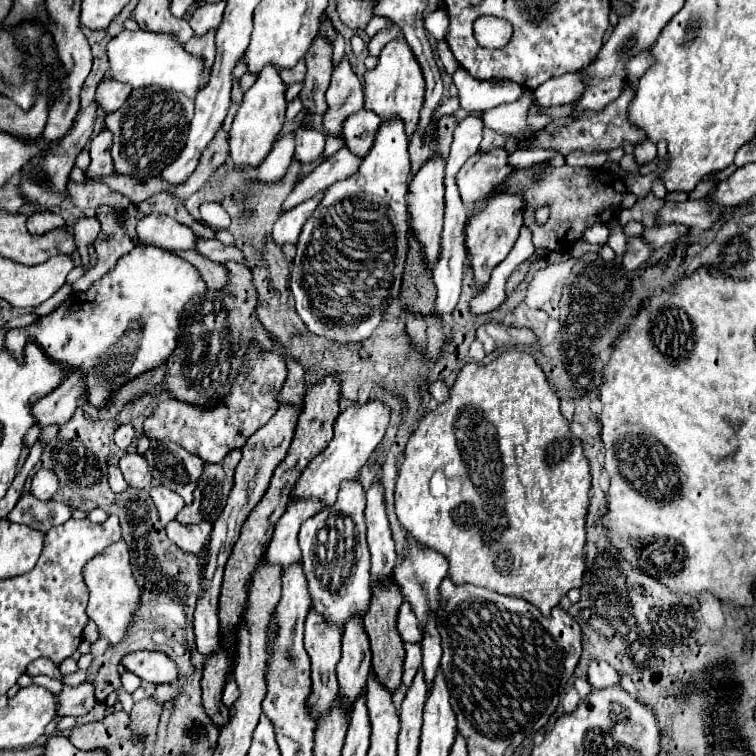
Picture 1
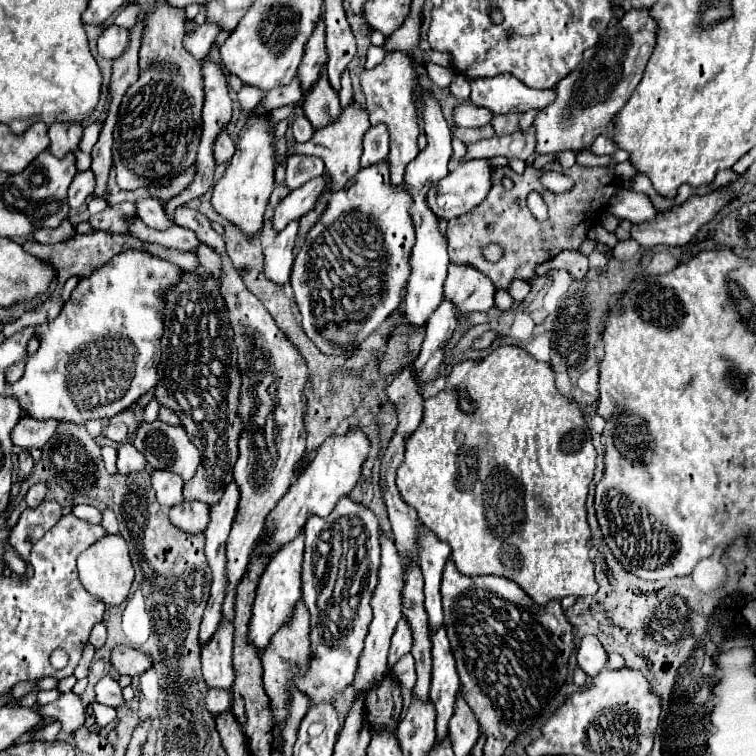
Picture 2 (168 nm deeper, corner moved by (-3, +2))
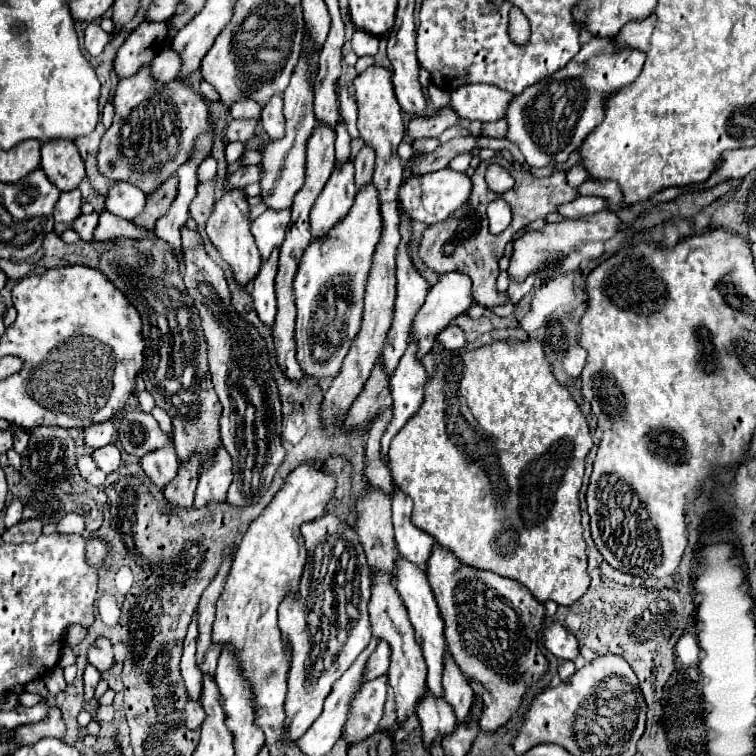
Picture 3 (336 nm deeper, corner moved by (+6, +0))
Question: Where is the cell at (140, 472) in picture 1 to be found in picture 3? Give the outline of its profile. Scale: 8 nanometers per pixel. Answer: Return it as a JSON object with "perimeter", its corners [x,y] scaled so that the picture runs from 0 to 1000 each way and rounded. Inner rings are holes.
{"perimeter":[[[143,587],[143,590],[135,590],[135,593],[127,593],[124,595],[124,608],[127,608],[127,614],[130,614],[130,619],[132,622],[138,622],[140,627],[146,627],[146,624],[151,624],[153,619],[159,619],[159,593],[156,590],[151,590],[151,587]]]}

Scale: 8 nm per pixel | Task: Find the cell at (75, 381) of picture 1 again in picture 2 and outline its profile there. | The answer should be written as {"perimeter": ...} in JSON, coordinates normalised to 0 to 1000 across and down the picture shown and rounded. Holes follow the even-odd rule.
{"perimeter":[[[28,553],[22,563],[15,569],[15,582],[25,593],[54,593],[75,569],[75,556],[46,556],[46,553]]]}

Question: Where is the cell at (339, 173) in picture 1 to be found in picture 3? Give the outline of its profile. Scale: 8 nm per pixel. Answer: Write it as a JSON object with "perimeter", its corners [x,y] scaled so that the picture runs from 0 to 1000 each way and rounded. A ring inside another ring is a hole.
{"perimeter":[[[354,275],[344,288],[333,294],[333,310],[347,341],[354,341],[357,333],[376,320],[384,283],[384,275],[378,275],[376,280],[360,280],[360,275]]]}

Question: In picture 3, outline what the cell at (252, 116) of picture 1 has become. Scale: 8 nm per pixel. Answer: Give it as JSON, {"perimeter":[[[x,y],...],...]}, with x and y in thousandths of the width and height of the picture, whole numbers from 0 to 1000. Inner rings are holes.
{"perimeter":[[[304,249],[294,257],[294,262],[283,270],[283,278],[280,283],[275,286],[275,294],[272,294],[272,307],[275,307],[275,315],[283,320],[283,325],[291,331],[294,341],[302,347],[302,352],[307,354],[307,362],[312,368],[312,373],[317,376],[328,376],[344,349],[347,349],[347,339],[333,317],[333,307],[331,307],[331,270],[328,270],[328,259],[323,254],[323,249]]]}

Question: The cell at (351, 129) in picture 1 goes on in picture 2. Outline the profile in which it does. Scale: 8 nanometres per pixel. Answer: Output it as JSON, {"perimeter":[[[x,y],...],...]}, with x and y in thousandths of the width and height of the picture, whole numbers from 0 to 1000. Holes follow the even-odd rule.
{"perimeter":[[[491,167],[483,177],[483,198],[478,206],[478,220],[493,220],[512,209],[515,177],[509,167]]]}

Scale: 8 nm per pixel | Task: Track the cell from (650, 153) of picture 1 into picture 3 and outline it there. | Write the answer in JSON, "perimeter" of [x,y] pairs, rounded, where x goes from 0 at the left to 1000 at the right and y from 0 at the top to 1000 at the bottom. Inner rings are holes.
{"perimeter":[[[762,217],[759,222],[754,222],[749,228],[749,238],[751,238],[754,246],[767,246],[775,235],[778,235],[778,225],[770,217]]]}

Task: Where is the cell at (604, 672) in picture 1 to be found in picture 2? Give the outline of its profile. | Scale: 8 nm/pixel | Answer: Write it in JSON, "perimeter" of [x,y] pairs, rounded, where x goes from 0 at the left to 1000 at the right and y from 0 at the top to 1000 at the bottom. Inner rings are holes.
{"perimeter":[[[776,839],[776,841],[766,849],[763,878],[766,878],[769,886],[774,886],[779,894],[787,894],[787,892],[803,878],[803,865],[800,865],[795,849],[792,849],[790,844],[784,844],[782,839]]]}

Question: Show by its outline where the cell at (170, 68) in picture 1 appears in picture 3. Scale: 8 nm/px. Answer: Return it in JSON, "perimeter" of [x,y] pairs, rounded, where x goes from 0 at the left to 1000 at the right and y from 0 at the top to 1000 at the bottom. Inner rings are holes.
{"perimeter":[[[122,29],[114,37],[114,50],[111,50],[111,63],[116,66],[119,74],[132,74],[138,63],[146,58],[148,48],[132,37],[132,32]]]}

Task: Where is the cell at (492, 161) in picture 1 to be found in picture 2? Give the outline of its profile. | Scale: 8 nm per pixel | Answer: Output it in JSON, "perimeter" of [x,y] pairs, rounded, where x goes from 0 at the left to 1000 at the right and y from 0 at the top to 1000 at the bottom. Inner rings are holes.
{"perimeter":[[[620,212],[620,214],[610,214],[604,217],[586,238],[575,241],[567,254],[565,254],[565,272],[589,291],[604,288],[610,283],[618,283],[620,278],[626,278],[628,272],[634,272],[642,259],[649,251],[649,220],[647,212]]]}

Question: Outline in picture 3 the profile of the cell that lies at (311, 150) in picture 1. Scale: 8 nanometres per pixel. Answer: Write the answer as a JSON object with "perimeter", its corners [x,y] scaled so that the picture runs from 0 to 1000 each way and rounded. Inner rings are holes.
{"perimeter":[[[373,124],[360,127],[360,132],[354,132],[354,138],[349,138],[347,146],[347,169],[352,172],[352,177],[360,185],[368,185],[370,180],[376,180],[376,151],[373,151]]]}

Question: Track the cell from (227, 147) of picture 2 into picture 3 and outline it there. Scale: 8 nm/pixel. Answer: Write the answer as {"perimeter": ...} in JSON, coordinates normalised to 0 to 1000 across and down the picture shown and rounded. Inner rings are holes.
{"perimeter":[[[275,206],[262,222],[262,235],[265,235],[265,241],[270,241],[270,238],[278,238],[283,233],[286,233],[286,212],[280,206]]]}

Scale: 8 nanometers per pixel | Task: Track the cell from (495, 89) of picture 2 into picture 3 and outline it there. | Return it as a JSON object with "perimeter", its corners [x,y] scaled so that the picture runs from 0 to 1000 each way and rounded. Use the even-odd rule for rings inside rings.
{"perimeter":[[[616,111],[598,122],[598,140],[608,156],[635,161],[656,161],[667,156],[672,132],[677,132],[677,122],[667,122],[648,111]]]}

